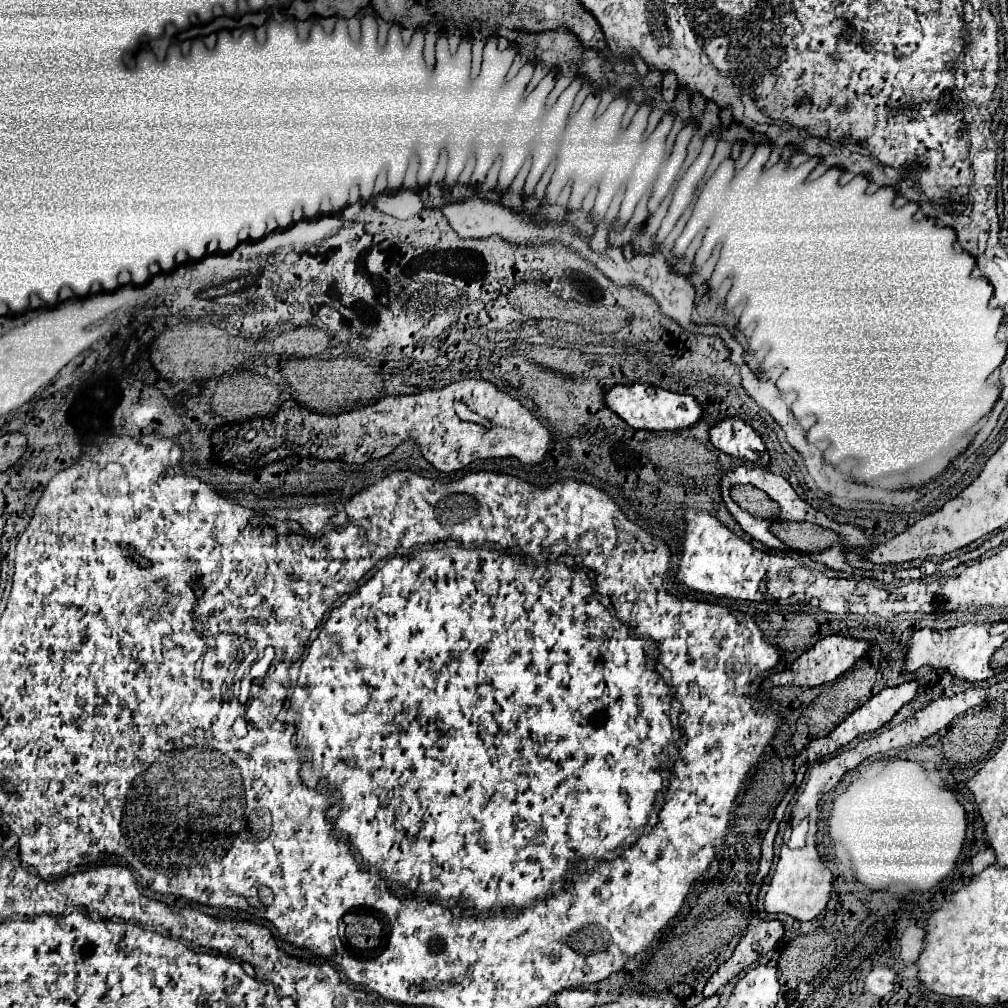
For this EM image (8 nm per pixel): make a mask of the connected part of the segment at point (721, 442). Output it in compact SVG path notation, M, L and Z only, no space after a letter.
M726 416L724 420L710 426L710 442L726 454L758 462L762 466L766 466L770 460L760 436L744 422L734 424L734 416Z

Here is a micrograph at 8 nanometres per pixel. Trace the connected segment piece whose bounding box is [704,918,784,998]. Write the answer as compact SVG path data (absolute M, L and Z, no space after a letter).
M752 918L742 940L738 942L732 956L710 976L710 980L704 986L704 996L712 996L718 992L720 986L728 984L734 976L738 976L744 968L748 968L752 962L756 962L762 954L772 950L772 946L782 938L782 924L778 920L762 922L758 918Z

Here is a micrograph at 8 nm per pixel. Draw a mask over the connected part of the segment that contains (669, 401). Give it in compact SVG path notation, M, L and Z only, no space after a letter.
M616 384L604 392L604 406L618 414L628 426L642 430L646 426L650 426L648 430L682 430L702 416L702 408L692 396L674 394L650 384Z

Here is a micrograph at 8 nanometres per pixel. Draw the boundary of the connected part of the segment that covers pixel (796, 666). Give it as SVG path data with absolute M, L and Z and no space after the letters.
M826 636L822 640L818 640L810 650L806 650L792 666L784 668L782 672L776 672L774 676L766 678L762 682L762 688L770 690L776 686L796 686L796 688L814 688L826 682L836 680L840 674L844 674L866 650L870 644L862 642L862 640L852 640L852 638L844 638L844 636Z

